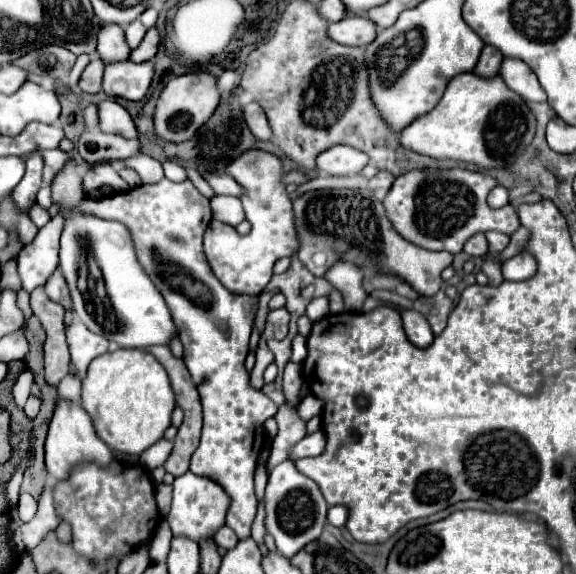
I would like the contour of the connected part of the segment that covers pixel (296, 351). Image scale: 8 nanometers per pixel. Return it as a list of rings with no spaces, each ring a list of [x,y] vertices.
[[[296,335],[296,337],[292,339],[292,357],[290,357],[290,361],[302,363],[304,357],[306,357],[306,337]]]

